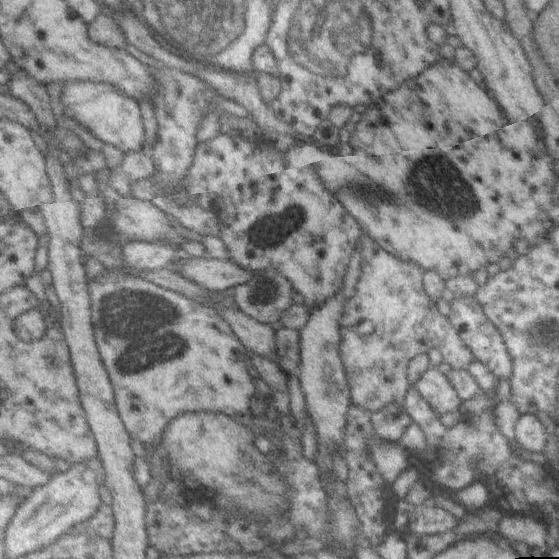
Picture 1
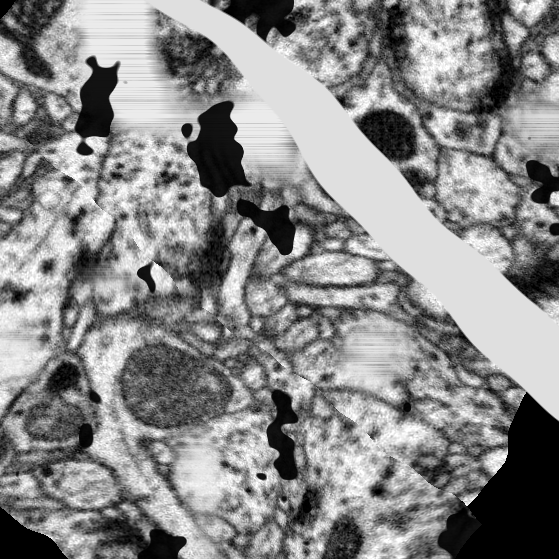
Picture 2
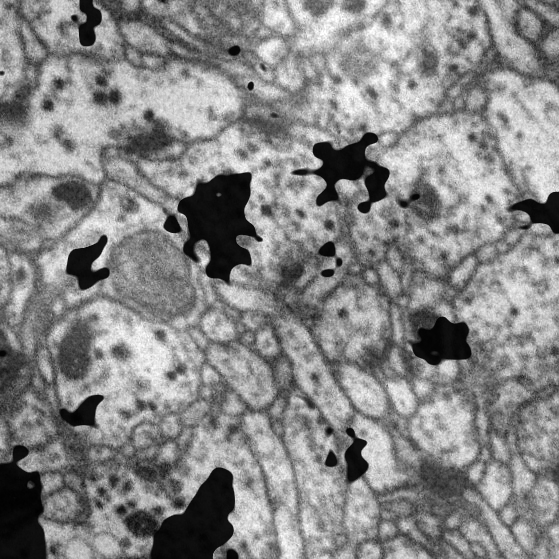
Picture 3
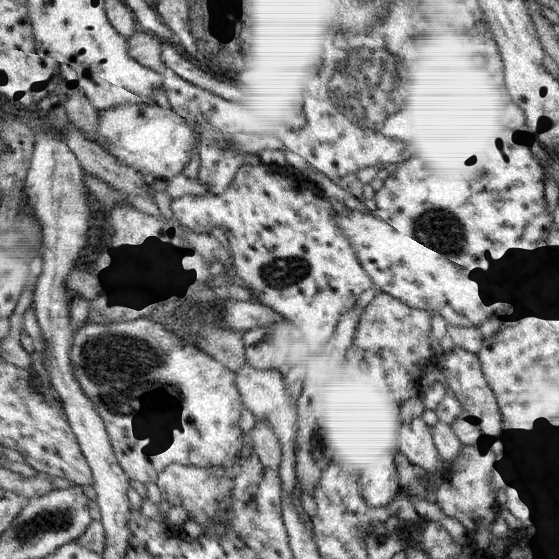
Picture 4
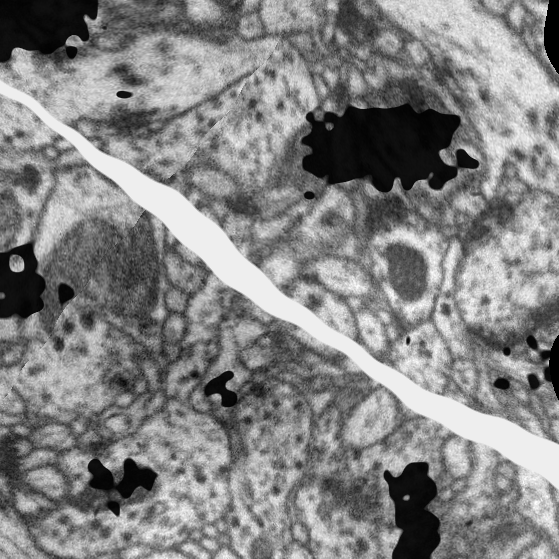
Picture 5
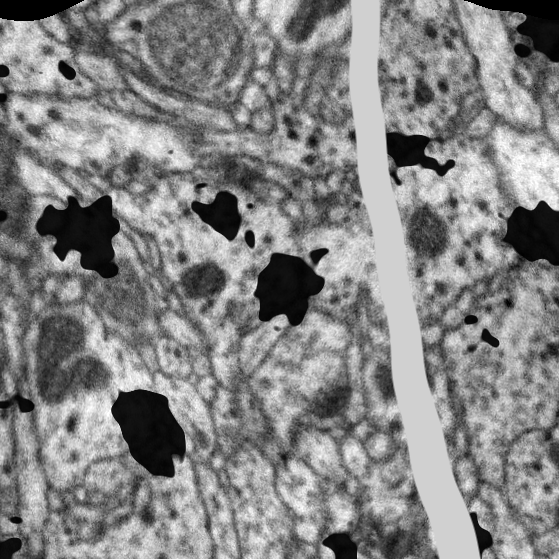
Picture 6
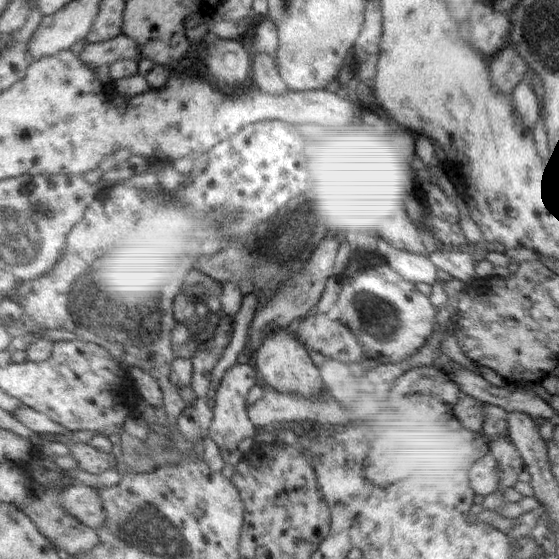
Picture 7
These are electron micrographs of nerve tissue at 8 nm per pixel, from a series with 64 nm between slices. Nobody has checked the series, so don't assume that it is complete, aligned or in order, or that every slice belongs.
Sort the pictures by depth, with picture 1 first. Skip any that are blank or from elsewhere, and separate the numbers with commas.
1, 4, 6, 3, 2, 5, 7

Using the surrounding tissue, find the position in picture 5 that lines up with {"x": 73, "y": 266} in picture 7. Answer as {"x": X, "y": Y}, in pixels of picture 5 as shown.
{"x": 51, "y": 246}

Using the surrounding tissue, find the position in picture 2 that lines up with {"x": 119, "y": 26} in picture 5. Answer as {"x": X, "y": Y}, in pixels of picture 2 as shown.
{"x": 19, "y": 188}

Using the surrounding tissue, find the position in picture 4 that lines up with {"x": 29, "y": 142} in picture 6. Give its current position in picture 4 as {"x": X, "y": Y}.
{"x": 102, "y": 155}

